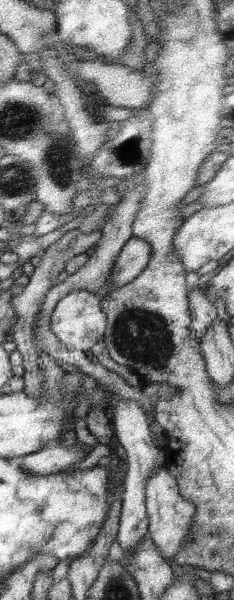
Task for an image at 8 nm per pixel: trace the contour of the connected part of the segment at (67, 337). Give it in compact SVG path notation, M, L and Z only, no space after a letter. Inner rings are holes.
M73 290L62 297L49 317L51 331L70 350L79 350L88 353L95 345L105 339L106 313L102 310L101 298L90 290Z

